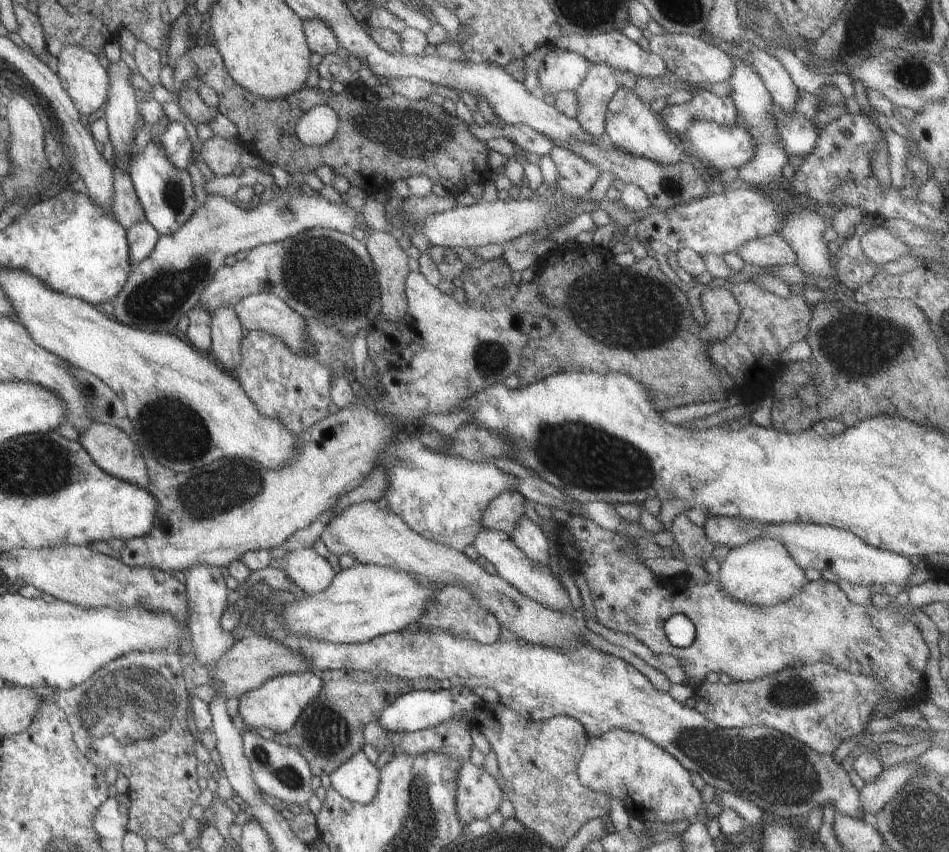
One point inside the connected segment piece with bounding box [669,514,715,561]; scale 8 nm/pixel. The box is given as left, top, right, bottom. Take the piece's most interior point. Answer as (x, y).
(690, 538)

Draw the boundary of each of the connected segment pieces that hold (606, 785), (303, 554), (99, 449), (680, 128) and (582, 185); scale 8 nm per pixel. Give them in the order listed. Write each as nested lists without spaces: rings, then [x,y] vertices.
[[[620,729],[589,737],[577,766],[579,781],[586,788],[610,794],[622,802],[631,816],[643,822],[675,823],[694,818],[702,796],[692,784],[690,773],[664,748],[640,734]]]
[[[294,546],[292,550],[279,560],[272,560],[270,566],[276,566],[286,574],[298,591],[307,593],[322,592],[326,590],[336,574],[328,560],[313,549]]]
[[[94,421],[86,432],[79,434],[77,440],[79,445],[88,452],[92,462],[110,476],[116,476],[116,478],[120,478],[124,482],[130,482],[130,484],[143,488],[150,484],[146,462],[139,445],[132,442],[132,438],[121,428]]]
[[[702,91],[693,93],[694,98],[682,105],[666,105],[660,118],[667,122],[666,128],[678,137],[688,130],[696,120],[704,119],[722,126],[734,126],[739,114],[731,96],[718,97],[714,93]]]
[[[555,146],[550,152],[550,158],[552,158],[558,172],[553,187],[564,192],[564,194],[568,194],[568,196],[584,196],[589,193],[593,184],[601,175],[596,166],[592,166],[582,156],[576,156],[568,148]]]

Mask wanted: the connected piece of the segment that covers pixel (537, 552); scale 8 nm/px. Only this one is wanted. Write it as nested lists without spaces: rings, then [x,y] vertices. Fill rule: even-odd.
[[[526,514],[518,520],[516,528],[508,534],[510,540],[526,554],[528,560],[536,562],[536,566],[548,566],[550,564],[550,548],[546,533],[532,521]]]

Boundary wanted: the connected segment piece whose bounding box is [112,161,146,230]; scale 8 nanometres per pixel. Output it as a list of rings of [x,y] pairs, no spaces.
[[[113,161],[114,168],[114,216],[116,220],[126,229],[136,222],[146,222],[144,210],[138,200],[138,194],[134,190],[134,184],[129,174],[124,174]]]

